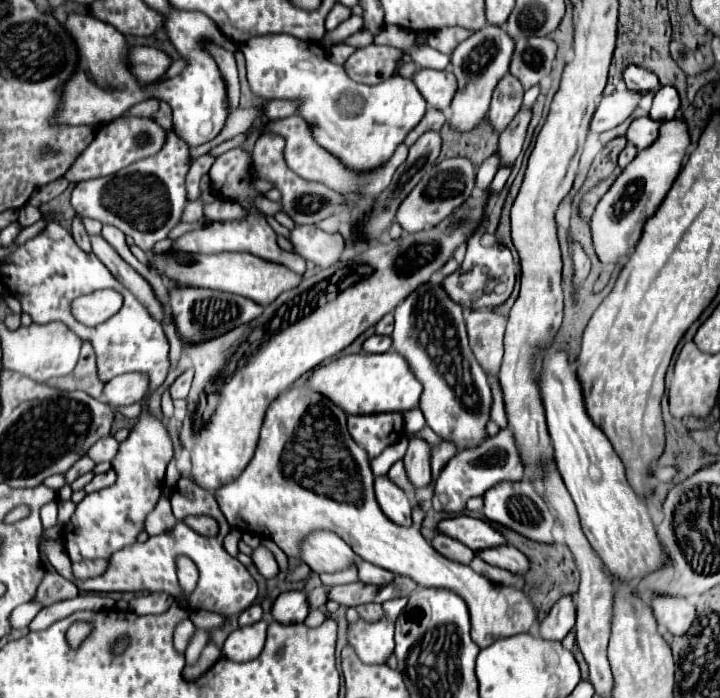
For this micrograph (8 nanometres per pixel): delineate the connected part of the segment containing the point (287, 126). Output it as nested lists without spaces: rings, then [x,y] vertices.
[[[293,115],[280,120],[268,121],[264,133],[278,133],[285,139],[284,159],[286,165],[296,175],[300,175],[302,179],[308,179],[308,181],[322,183],[338,193],[356,191],[354,187],[360,187],[360,191],[366,191],[368,187],[372,187],[372,195],[380,195],[390,185],[394,171],[406,161],[406,155],[408,155],[408,147],[400,145],[396,149],[396,155],[388,161],[388,167],[384,167],[384,171],[378,171],[376,175],[372,175],[372,179],[352,179],[352,175],[348,175],[348,171],[344,171],[344,167],[340,167],[340,163],[336,163],[336,159],[332,159],[332,155],[328,155],[328,151],[324,151],[322,147],[316,147],[316,143],[312,143],[312,131],[308,131],[308,123],[301,116]]]

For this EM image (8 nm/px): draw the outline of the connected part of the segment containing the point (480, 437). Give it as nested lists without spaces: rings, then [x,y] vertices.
[[[440,273],[432,275],[428,283],[422,283],[394,309],[396,327],[392,333],[392,347],[404,355],[408,365],[414,369],[414,375],[424,385],[420,409],[428,427],[438,437],[454,441],[462,451],[476,447],[486,439],[484,427],[488,423],[492,393],[488,391],[486,373],[470,349],[462,305],[448,297],[442,279]]]

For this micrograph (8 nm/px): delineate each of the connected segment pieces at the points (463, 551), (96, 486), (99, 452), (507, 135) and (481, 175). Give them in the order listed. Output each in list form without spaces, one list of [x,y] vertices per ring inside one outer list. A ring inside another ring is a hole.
[[[436,535],[432,539],[432,547],[436,547],[436,551],[440,551],[442,555],[448,555],[448,559],[456,559],[460,563],[470,563],[474,559],[474,551],[470,547],[466,547],[464,543],[460,543],[458,539],[452,539],[448,535]]]
[[[110,469],[106,473],[94,475],[94,479],[84,489],[86,489],[86,493],[94,493],[94,491],[100,491],[104,487],[110,487],[114,481],[116,481],[116,473],[114,473],[114,469]]]
[[[104,437],[100,441],[96,441],[90,451],[88,451],[88,457],[92,457],[96,463],[102,463],[102,461],[112,461],[118,453],[118,441],[114,437]]]
[[[520,111],[516,115],[516,119],[508,125],[508,129],[500,135],[498,149],[496,149],[496,153],[500,157],[500,169],[514,165],[516,157],[522,151],[522,143],[524,143],[528,123],[530,123],[530,111]]]
[[[492,155],[490,159],[486,159],[486,163],[478,169],[476,173],[476,187],[478,189],[486,189],[490,185],[490,181],[494,179],[498,167],[496,167],[496,155]]]

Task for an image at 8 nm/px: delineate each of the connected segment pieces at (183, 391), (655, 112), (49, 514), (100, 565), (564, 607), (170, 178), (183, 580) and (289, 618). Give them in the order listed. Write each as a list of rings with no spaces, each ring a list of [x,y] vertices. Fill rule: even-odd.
[[[188,369],[186,373],[182,373],[174,385],[170,387],[170,395],[172,395],[172,401],[176,399],[186,399],[188,397],[188,391],[190,391],[190,385],[192,385],[192,377],[194,377],[194,371]]]
[[[670,85],[666,87],[660,87],[654,95],[654,103],[652,103],[652,109],[650,109],[650,117],[654,121],[670,121],[676,117],[680,109],[680,97],[678,97],[678,91]]]
[[[48,503],[48,505],[44,505],[44,509],[40,511],[40,517],[42,517],[42,525],[44,525],[44,529],[56,527],[56,525],[58,525],[58,511],[56,511],[56,503]]]
[[[86,559],[78,561],[72,565],[72,571],[78,579],[88,579],[88,577],[98,577],[108,569],[108,559]]]
[[[560,599],[560,603],[556,603],[556,607],[552,607],[548,617],[544,621],[540,621],[538,633],[542,639],[562,641],[568,635],[568,631],[574,627],[574,619],[576,619],[574,601]]]
[[[166,131],[166,141],[160,153],[140,159],[114,175],[106,175],[100,179],[82,181],[72,191],[72,207],[82,217],[92,217],[102,223],[118,227],[122,233],[130,235],[134,243],[152,251],[152,247],[166,239],[168,233],[180,223],[188,193],[186,193],[186,173],[190,167],[190,151],[188,145],[174,135],[174,131]]]
[[[180,555],[176,559],[176,569],[178,569],[178,581],[180,581],[182,589],[186,593],[190,593],[198,583],[198,567],[192,563],[192,559]]]
[[[286,591],[272,605],[272,617],[280,623],[302,623],[310,613],[304,591]]]

